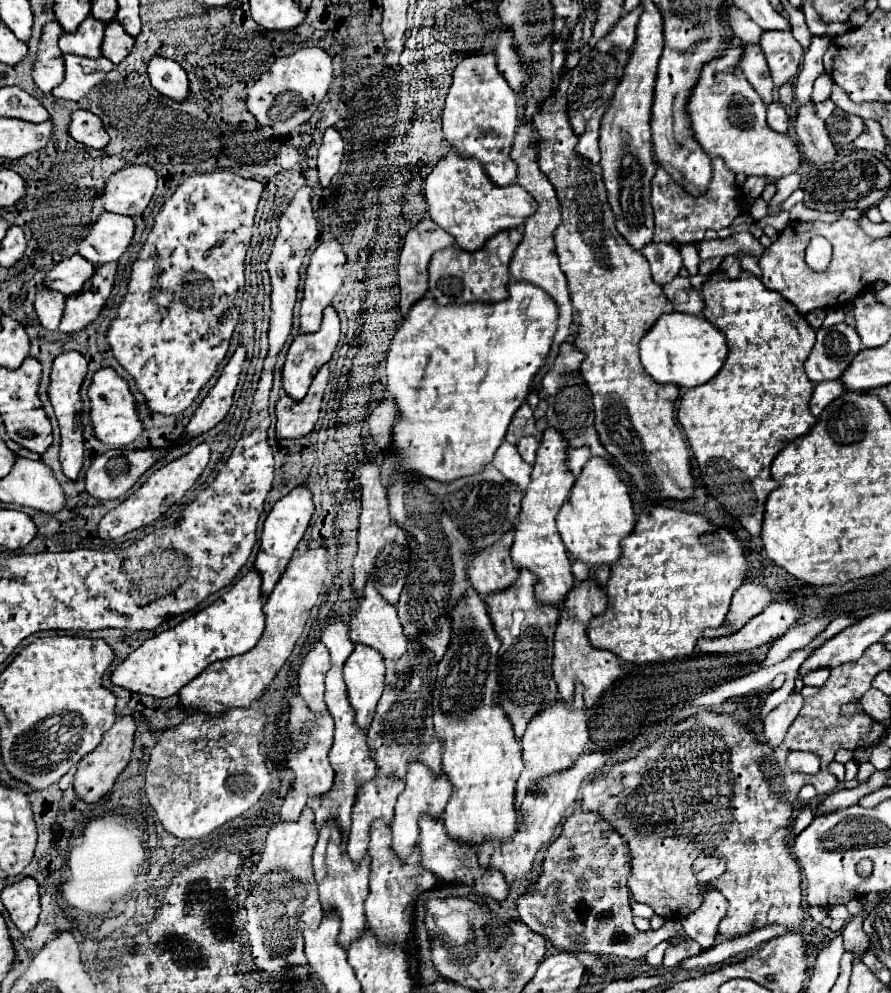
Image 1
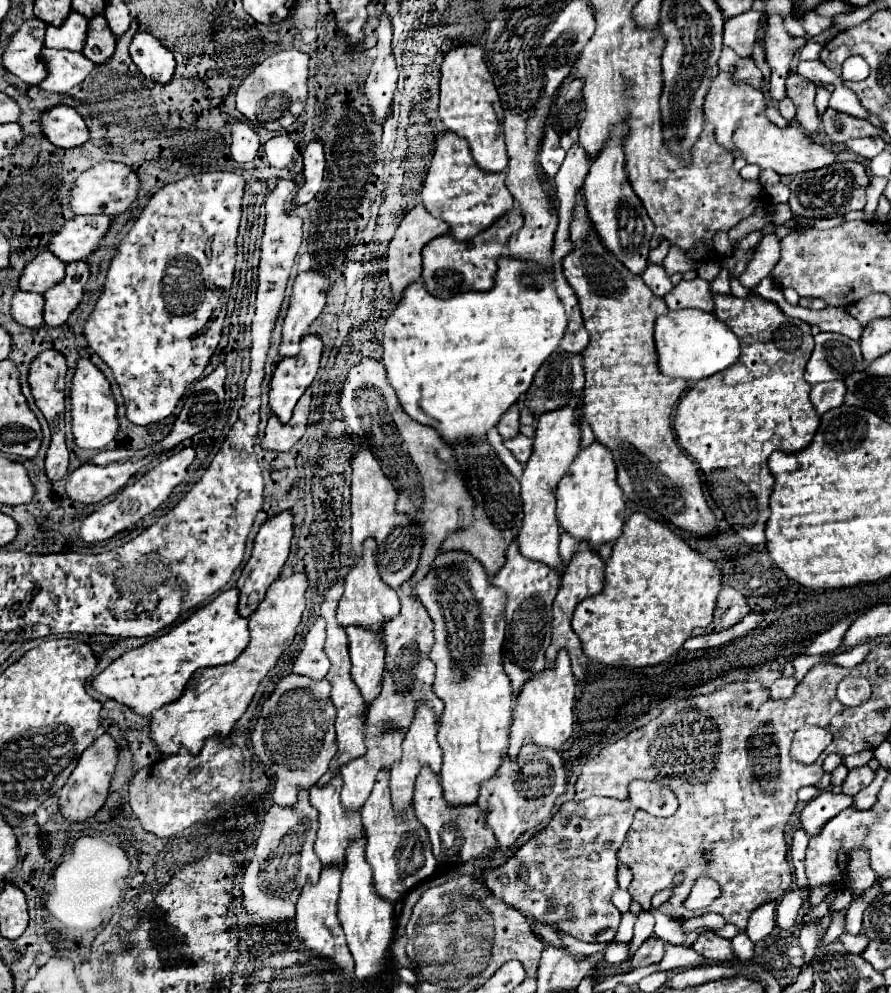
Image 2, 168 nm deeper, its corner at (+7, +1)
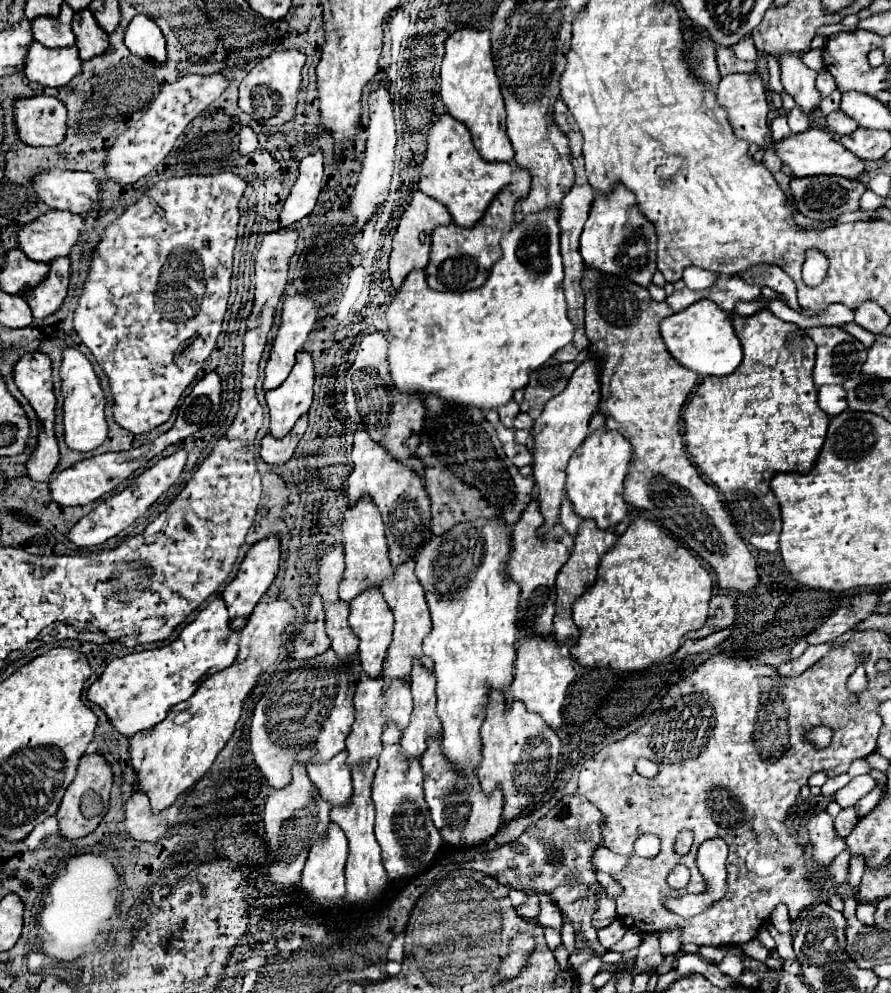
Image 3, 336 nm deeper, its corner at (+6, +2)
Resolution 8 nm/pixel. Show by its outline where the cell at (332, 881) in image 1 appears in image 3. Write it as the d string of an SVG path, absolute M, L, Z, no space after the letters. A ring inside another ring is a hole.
M347 750L339 752L325 764L309 764L309 778L317 784L321 796L333 806L347 804L351 800L351 766L347 764Z

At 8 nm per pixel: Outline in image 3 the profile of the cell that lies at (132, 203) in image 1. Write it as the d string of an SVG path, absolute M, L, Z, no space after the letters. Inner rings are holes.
M63 168L41 170L33 176L33 188L41 202L55 210L85 214L97 206L99 186L91 172L71 172Z

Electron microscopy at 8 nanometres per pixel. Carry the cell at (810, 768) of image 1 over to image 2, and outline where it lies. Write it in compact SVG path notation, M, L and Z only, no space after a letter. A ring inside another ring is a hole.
M804 725L802 729L796 731L796 737L794 737L792 749L790 749L790 757L798 763L810 765L830 745L830 741L832 741L832 735L826 729L814 727L814 725Z

